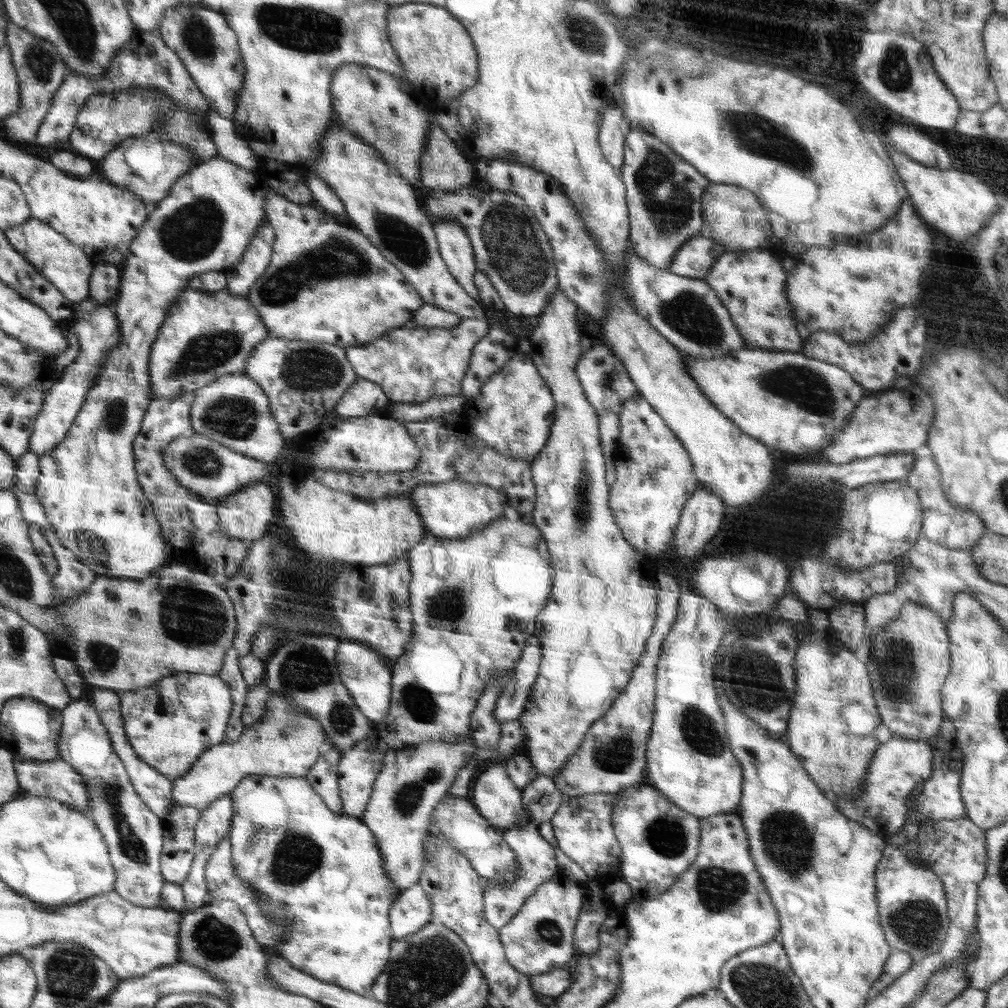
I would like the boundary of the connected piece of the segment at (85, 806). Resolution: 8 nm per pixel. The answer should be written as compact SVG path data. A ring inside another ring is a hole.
M13 754L13 756L14 771L16 771L21 793L61 800L64 803L68 803L71 808L76 808L77 811L89 814L91 806L89 806L88 788L84 785L82 775L76 772L72 765L62 759L34 760L20 758L18 754Z

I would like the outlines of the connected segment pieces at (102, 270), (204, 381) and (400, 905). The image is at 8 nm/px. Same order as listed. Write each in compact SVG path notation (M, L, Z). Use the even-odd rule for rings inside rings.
M117 264L94 265L89 280L89 296L96 305L104 305L119 294L121 275Z
M190 286L186 289L178 296L178 300L174 300L151 350L149 398L152 401L198 391L218 380L220 376L244 374L248 368L247 360L251 358L255 346L270 336L267 325L263 323L262 317L246 297L230 295L226 291L198 292L192 290Z
M419 883L402 890L388 910L393 939L399 940L418 932L425 924L432 922L431 916L430 896Z

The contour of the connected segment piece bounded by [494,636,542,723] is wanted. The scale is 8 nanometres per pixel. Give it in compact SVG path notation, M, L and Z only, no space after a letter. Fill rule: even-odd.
M536 636L530 637L523 648L518 666L513 668L513 675L497 700L494 719L498 723L520 719L524 713L533 684L539 675L541 656L540 641Z

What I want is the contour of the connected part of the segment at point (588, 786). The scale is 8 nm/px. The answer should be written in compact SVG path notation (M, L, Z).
M666 571L658 572L654 580L657 594L657 615L654 630L646 641L646 648L639 658L639 664L634 668L628 688L624 687L624 696L612 703L612 712L603 719L596 720L580 750L567 760L562 772L554 776L554 785L566 799L600 793L618 793L627 787L642 783L646 770L646 748L652 731L655 701L655 674L657 662L661 657L662 647L665 645L666 635L675 623L681 585Z

